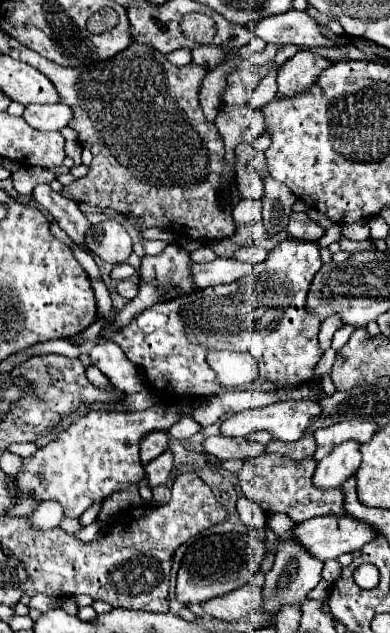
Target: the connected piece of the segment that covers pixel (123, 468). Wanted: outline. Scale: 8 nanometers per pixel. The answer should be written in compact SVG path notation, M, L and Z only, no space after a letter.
M152 405L146 411L90 411L74 421L62 435L44 445L36 455L24 459L24 471L16 477L16 485L30 491L34 499L56 499L64 507L64 515L80 517L96 499L106 499L114 491L124 489L144 477L138 457L140 439L150 431L170 429L178 419L176 407Z

